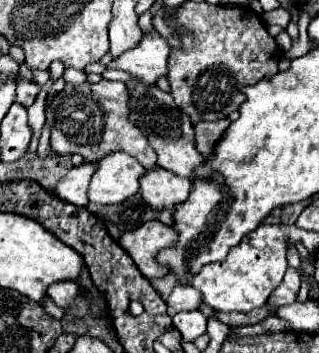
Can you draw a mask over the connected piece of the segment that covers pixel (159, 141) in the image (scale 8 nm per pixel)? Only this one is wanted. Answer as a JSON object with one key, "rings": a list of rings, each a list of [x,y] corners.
{"rings":[[[131,76],[131,80],[125,82],[125,86],[129,90],[129,120],[141,128],[141,132],[153,146],[157,154],[157,164],[165,170],[171,170],[177,176],[193,178],[193,168],[197,168],[205,158],[195,148],[193,124],[175,106],[173,96],[169,92],[159,90],[157,86],[143,84],[137,76]]]}

